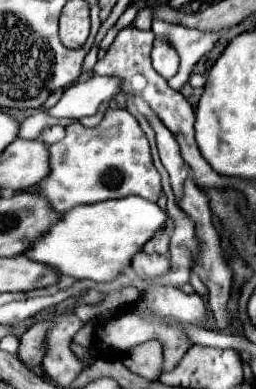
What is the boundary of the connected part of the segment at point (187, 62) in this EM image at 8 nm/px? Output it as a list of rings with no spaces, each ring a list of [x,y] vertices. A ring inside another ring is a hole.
[[[154,21],[152,33],[156,37],[166,39],[180,55],[180,71],[170,79],[170,85],[176,91],[180,91],[182,85],[188,81],[188,77],[184,77],[184,73],[190,73],[192,67],[200,61],[200,57],[204,53],[208,53],[222,35],[222,33],[202,33],[202,31],[188,29],[182,25],[172,25],[166,21]]]

